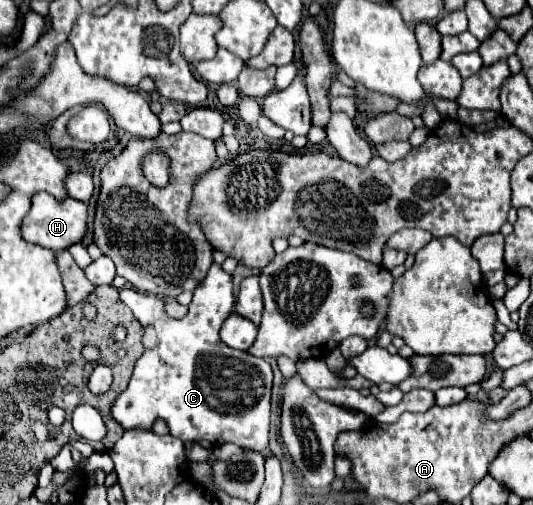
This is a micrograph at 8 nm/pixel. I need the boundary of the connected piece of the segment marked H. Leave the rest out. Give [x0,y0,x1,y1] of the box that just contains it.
[23,193,87,253]

